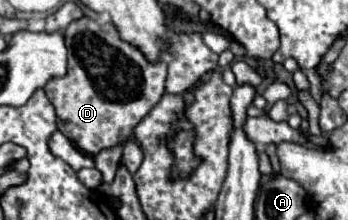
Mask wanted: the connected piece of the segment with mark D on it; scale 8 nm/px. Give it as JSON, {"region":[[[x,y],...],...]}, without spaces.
{"region":[[[86,17],[72,21],[64,29],[68,49],[68,71],[64,77],[44,85],[56,109],[58,129],[88,155],[126,141],[136,123],[162,99],[166,81],[166,61],[148,61],[140,49],[126,45],[112,23],[98,25]]]}

